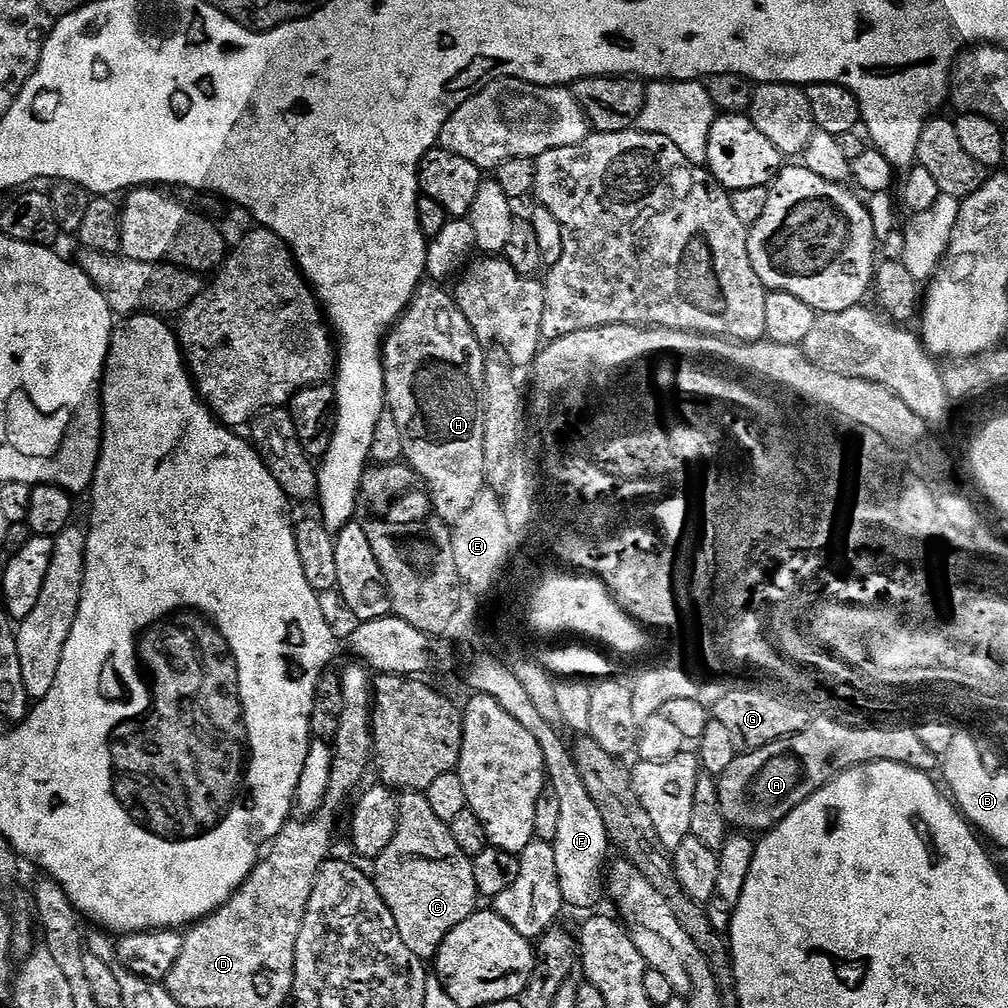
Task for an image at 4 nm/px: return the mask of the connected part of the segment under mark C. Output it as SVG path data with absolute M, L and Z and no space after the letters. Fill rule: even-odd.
M405 791L399 797L400 821L394 838L376 859L374 877L382 902L394 914L402 942L425 962L435 957L446 934L477 911L478 893L472 857L454 842L449 821L438 818L424 792Z

